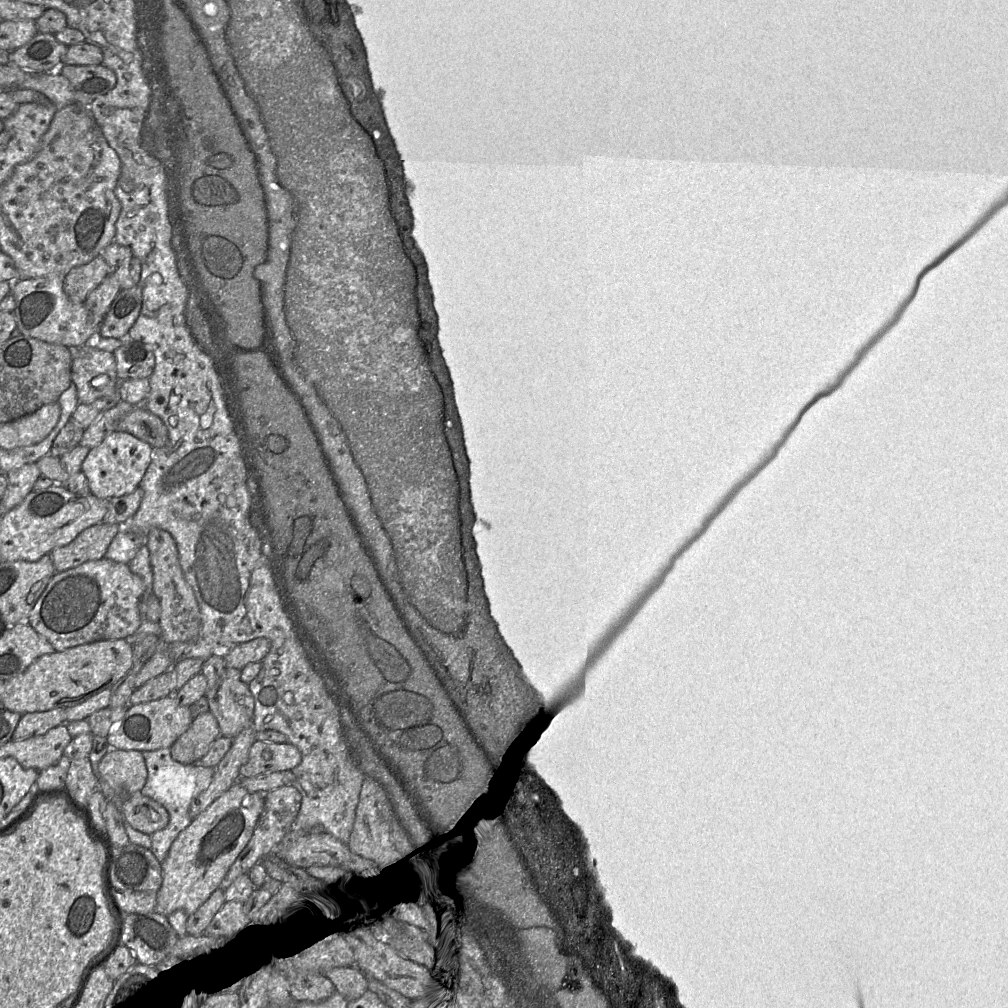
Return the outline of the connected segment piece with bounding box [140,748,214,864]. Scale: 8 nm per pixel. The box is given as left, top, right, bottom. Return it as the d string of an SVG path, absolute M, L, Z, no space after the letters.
M170 748L143 751L142 754L145 759L148 775L147 781L140 793L161 804L170 815L169 824L164 829L150 835L150 850L162 864L177 836L190 825L192 821L189 815L190 805L210 785L214 768L181 764L173 760Z

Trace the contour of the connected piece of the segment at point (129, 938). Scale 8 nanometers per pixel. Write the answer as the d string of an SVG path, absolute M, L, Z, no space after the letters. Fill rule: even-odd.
M156 911L148 914L124 913L122 944L132 951L139 964L156 967L173 956L178 938L167 916Z

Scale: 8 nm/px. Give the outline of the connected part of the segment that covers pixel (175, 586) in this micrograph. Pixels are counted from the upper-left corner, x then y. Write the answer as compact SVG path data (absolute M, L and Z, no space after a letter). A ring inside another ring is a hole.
M152 528L146 535L153 570L153 593L161 605L160 639L163 644L195 641L201 629L199 606L191 586L186 581L173 537L160 528Z

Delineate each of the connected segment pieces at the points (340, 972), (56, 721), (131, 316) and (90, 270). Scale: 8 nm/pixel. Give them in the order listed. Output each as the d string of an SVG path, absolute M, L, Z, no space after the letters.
M355 966L334 967L321 973L329 979L335 992L347 1001L360 997L367 989L367 976Z
M66 708L26 713L21 715L11 739L21 741L33 736L44 735L50 729L64 723L66 723Z
M138 285L120 289L99 326L100 335L126 340L130 328L140 314L141 305L142 293Z
M100 254L90 262L72 268L64 277L63 289L71 301L85 303L88 294L111 272Z

